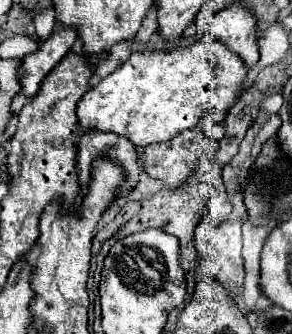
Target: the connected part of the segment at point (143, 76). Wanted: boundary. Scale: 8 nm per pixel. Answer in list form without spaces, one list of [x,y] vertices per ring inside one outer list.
[[[206,34],[190,46],[134,52],[120,68],[80,98],[76,114],[82,128],[116,132],[128,136],[136,146],[160,144],[186,128],[196,128],[206,116],[214,122],[224,122],[230,108],[246,92],[244,80],[248,72],[250,68],[238,54]]]

